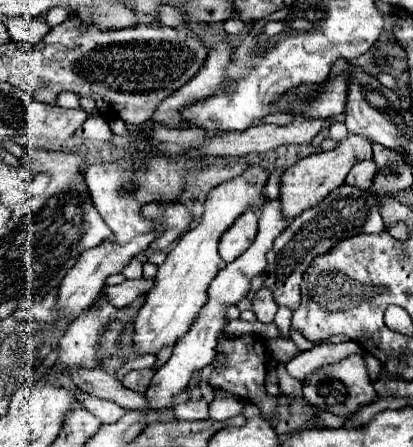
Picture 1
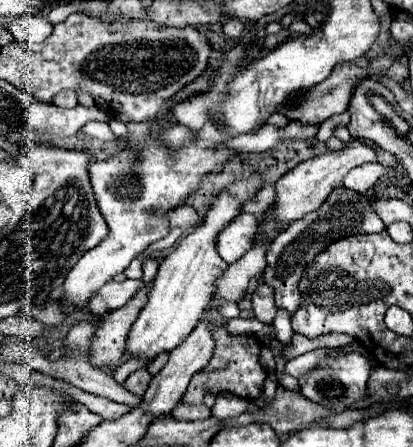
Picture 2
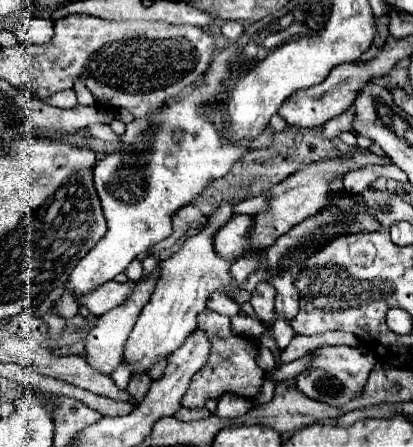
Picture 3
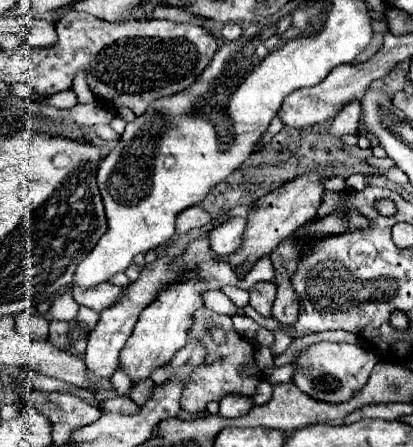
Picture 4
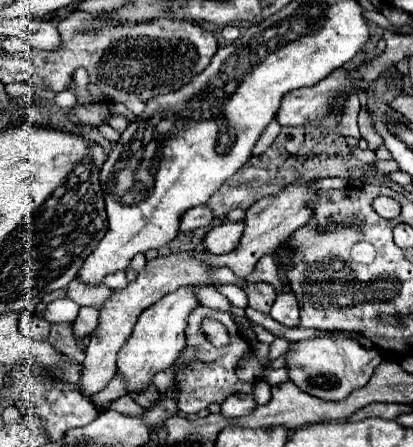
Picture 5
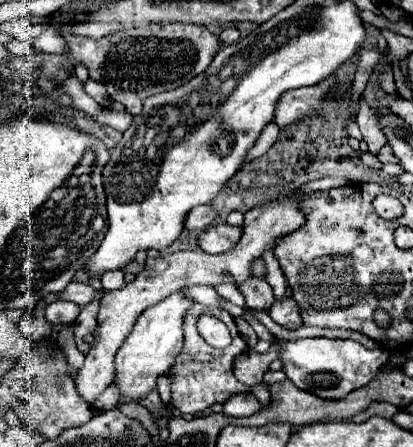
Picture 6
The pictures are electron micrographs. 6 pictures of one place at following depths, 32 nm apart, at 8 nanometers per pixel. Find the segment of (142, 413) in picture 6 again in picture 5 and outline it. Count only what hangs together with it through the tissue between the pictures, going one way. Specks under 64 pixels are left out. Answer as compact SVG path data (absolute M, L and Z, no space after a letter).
M122 396L122 398L114 400L114 402L110 402L108 408L110 410L116 410L120 414L126 414L126 416L140 416L144 412L144 408L138 406L130 396Z

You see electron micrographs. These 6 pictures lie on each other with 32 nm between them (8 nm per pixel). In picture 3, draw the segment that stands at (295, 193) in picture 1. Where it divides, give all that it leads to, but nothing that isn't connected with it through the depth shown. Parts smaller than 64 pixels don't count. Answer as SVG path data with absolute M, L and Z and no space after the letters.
M356 146L356 152L354 154L348 154L348 156L342 156L342 158L328 158L328 160L318 160L318 162L312 162L312 164L306 164L304 168L300 168L298 172L290 174L286 180L278 182L272 190L270 190L270 196L272 196L272 202L270 206L260 212L258 216L254 216L254 230L252 230L252 236L250 236L250 248L252 250L264 250L268 246L272 246L276 242L278 236L282 236L284 232L288 232L294 224L302 222L304 218L312 216L314 212L318 212L328 196L330 196L330 184L334 180L340 180L344 178L346 172L350 172L352 168L362 168L364 164L380 164L382 166L388 166L391 164L390 160L380 158L379 156Z

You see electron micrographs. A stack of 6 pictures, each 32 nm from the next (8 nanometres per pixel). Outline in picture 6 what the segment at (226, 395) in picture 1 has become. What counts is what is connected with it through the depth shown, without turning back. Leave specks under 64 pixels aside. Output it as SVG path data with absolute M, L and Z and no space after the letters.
M252 392L236 394L224 402L224 414L226 416L250 416L252 412L258 412L262 404L256 400Z

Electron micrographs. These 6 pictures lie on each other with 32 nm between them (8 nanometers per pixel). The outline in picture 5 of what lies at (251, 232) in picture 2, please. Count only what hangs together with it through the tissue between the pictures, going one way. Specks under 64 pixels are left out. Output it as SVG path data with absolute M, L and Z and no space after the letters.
M224 220L220 226L214 226L204 236L204 246L208 248L210 254L228 254L236 250L236 244L240 244L242 230L244 230L244 220L240 222Z

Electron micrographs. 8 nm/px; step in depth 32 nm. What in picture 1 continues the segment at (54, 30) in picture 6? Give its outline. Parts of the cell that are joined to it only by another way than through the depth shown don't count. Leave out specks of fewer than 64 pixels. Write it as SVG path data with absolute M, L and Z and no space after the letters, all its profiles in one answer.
M10 18L6 20L6 30L12 40L26 44L38 44L50 30L44 18Z

